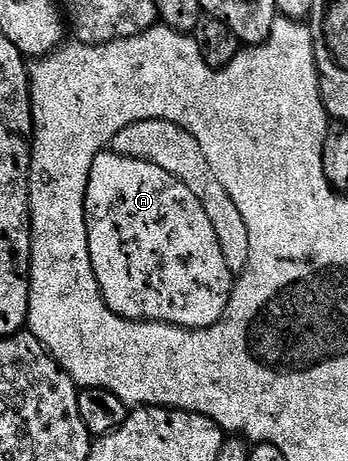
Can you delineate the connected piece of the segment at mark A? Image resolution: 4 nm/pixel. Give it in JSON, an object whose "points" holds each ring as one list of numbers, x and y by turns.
{"points":[[111,150,99,152,90,166,88,185,86,186,86,198,84,199,84,217,86,218,86,230,88,231,88,245,90,246,90,262,94,266,96,281,100,292,104,295,104,304,114,314,118,314,127,320,142,320,153,324,175,324,177,328,208,328,216,324,224,314,224,307,228,305,228,298,232,294,234,283,233,273,228,270,220,243,214,234,214,228,210,226,210,218,206,210,194,198,194,194,178,178,166,174,162,166,154,166,145,160,123,156]]}

